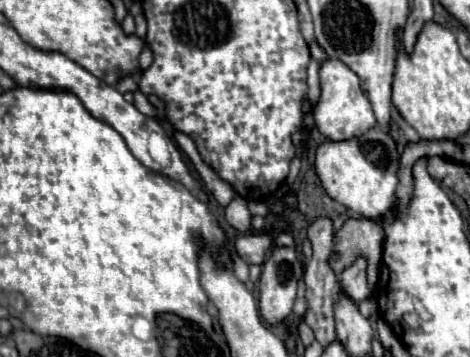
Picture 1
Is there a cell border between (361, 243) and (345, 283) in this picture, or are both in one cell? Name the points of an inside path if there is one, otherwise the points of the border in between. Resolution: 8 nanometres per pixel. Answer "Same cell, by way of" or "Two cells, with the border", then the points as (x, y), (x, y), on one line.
Two cells, with the border (338, 277), (358, 257), (364, 256), (368, 262), (367, 280), (372, 291)

